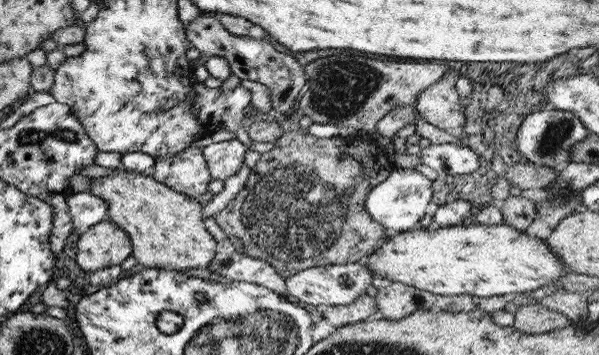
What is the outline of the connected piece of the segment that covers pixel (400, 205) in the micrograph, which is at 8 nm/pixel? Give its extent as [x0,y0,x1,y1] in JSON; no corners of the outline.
[364,168,432,233]

